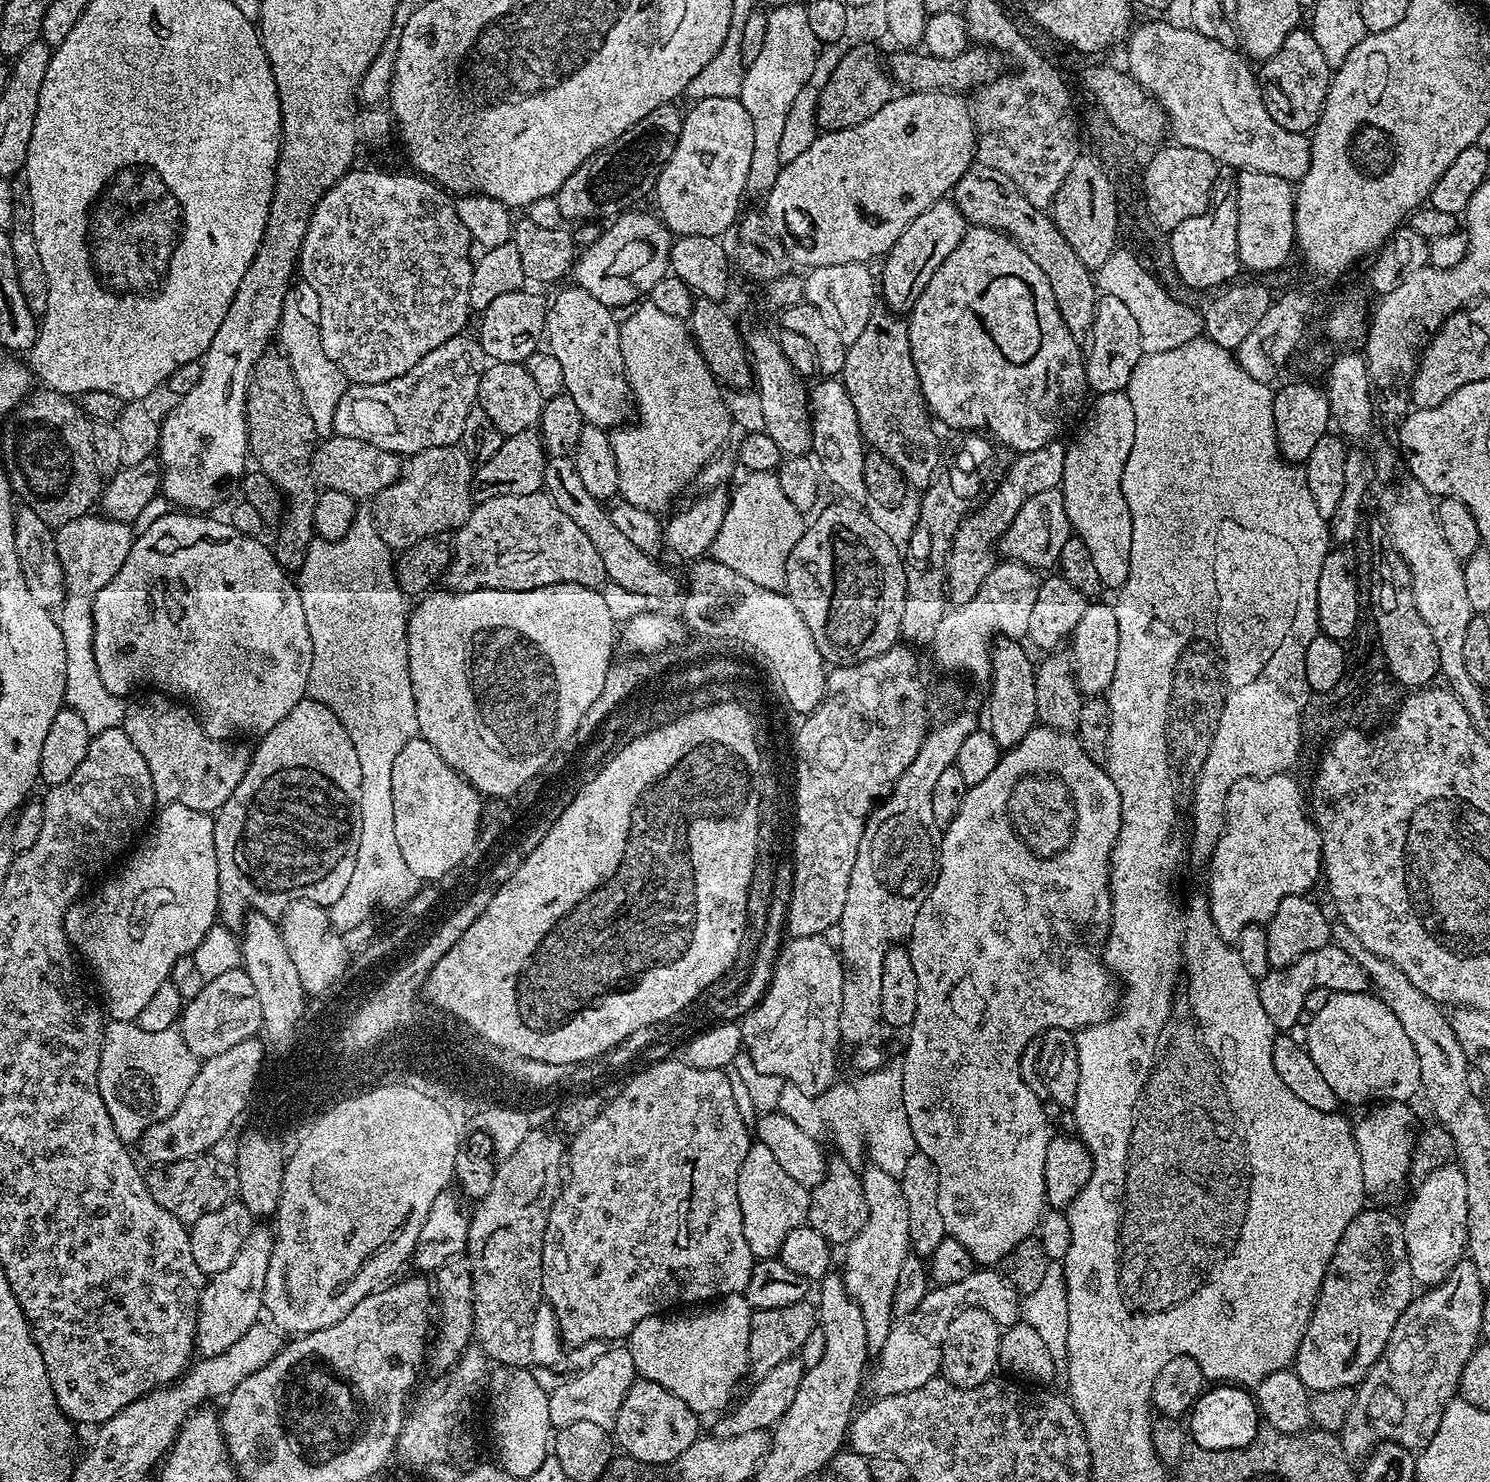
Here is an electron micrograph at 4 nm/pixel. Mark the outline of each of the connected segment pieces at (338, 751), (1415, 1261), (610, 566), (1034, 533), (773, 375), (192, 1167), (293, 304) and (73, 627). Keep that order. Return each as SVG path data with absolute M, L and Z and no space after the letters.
M305 698L298 702L298 706L294 706L294 710L290 710L290 714L286 714L286 718L282 718L282 722L278 722L278 726L263 733L261 740L264 741L251 753L246 778L238 782L238 790L234 790L234 794L221 806L220 811L215 813L212 822L214 850L218 862L218 890L220 891L218 916L225 928L233 930L241 927L249 909L252 912L261 912L263 916L280 918L288 911L289 904L299 900L309 900L321 906L331 906L334 902L338 902L338 898L342 898L346 886L350 886L350 877L354 875L354 862L358 862L358 842L360 841L358 794L362 786L362 769L358 762L358 750L354 750L354 742L350 742L350 734L346 734L339 718L316 700Z
M1456 1162L1439 1164L1425 1180L1419 1181L1417 1188L1420 1189L1408 1204L1408 1213L1403 1213L1402 1216L1406 1250L1410 1258L1413 1281L1417 1285L1433 1286L1447 1278L1451 1268L1462 1259L1468 1247L1468 1191L1464 1169Z
M553 456L549 459L544 467L543 491L547 492L549 498L560 507L562 514L578 522L582 534L586 534L586 538L594 542L594 550L598 550L598 558L602 558L604 574L609 581L613 580L622 591L633 592L640 598L647 598L656 592L677 595L678 586L675 578L656 561L658 559L643 552L638 546L634 546L634 543L614 526L609 509L601 501L596 500L594 494L590 494L590 490L586 490L586 485L582 482L582 474L578 474L572 456Z
M1060 488L1042 490L1042 494L1034 494L1018 510L1014 522L998 541L998 552L1001 557L1018 564L1027 564L1029 568L1045 570L1059 561L1062 546L1066 546L1068 537L1073 535L1072 524L1067 518L1066 506Z
M746 330L744 337L753 366L756 393L764 410L765 431L774 438L783 455L807 455L812 447L812 420L810 394L803 377L790 366L775 335L770 336L762 330Z
M211 1154L156 1164L147 1169L146 1179L154 1202L158 1202L162 1210L170 1210L170 1214L174 1214L174 1218L181 1220L185 1226L196 1224L202 1214L210 1214L226 1206L238 1193L238 1174L234 1166L220 1162Z
M290 294L284 299L284 309L278 329L279 347L286 353L288 361L292 363L294 378L298 382L298 390L302 390L302 402L310 414L310 422L314 422L317 433L328 434L332 432L332 419L334 410L342 398L346 387L346 377L338 365L330 362L322 350L322 338L317 321L312 320L300 309L295 295Z
M69 595L58 610L57 624L63 632L67 654L67 680L64 698L86 723L91 735L123 725L127 703L123 697L110 694L102 683L93 654L93 608L92 599L86 595Z

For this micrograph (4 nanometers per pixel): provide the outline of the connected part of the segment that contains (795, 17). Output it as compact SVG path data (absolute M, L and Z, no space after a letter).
M803 3L784 4L781 8L771 9L768 12L762 51L759 52L759 57L755 59L753 65L745 67L742 90L738 97L742 106L746 106L746 112L750 114L750 122L754 126L754 154L750 158L750 174L746 178L744 187L749 201L756 200L759 196L761 199L772 189L778 178L782 167L779 150L781 149L782 134L785 133L786 118L789 117L790 108L794 106L799 92L813 79L812 75L816 72L816 48L818 49L818 41L814 30L810 30L808 10Z

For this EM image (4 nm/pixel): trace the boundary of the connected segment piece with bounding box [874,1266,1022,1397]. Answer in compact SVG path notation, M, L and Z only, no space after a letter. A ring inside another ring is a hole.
M980 1266L968 1277L962 1278L962 1282L950 1282L929 1287L922 1302L918 1303L918 1308L893 1323L886 1342L875 1357L874 1368L876 1364L876 1388L879 1397L902 1394L906 1390L918 1390L918 1386L926 1386L926 1382L933 1380L940 1370L942 1346L946 1342L946 1330L956 1315L963 1312L965 1308L977 1308L990 1314L990 1318L994 1318L994 1322L999 1324L1001 1329L1009 1328L1012 1324L1019 1324L1022 1320L1022 1297L1016 1287L1008 1281L1008 1277L1004 1275L1003 1271Z

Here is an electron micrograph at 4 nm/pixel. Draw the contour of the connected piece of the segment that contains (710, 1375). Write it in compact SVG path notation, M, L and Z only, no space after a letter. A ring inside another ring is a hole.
M740 1294L723 1297L712 1307L716 1306L709 1312L696 1312L693 1316L661 1314L642 1318L642 1322L634 1326L630 1337L630 1351L637 1373L643 1379L658 1382L666 1386L666 1390L678 1394L678 1398L682 1398L682 1402L686 1402L686 1406L690 1406L698 1414L715 1413L723 1409L723 1404L732 1396L732 1387L748 1372L748 1339L753 1309L749 1308L748 1301Z

